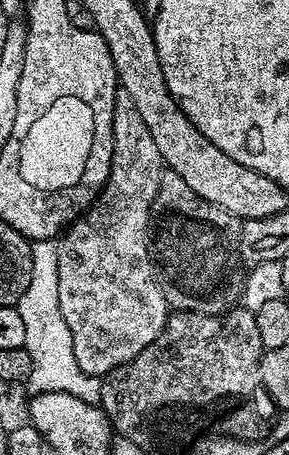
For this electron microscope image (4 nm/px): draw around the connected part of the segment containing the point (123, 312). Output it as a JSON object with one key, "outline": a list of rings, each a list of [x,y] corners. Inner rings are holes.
{"outline":[[[117,90],[108,182],[88,210],[63,232],[58,243],[58,304],[62,320],[73,337],[74,358],[87,375],[103,377],[138,357],[162,333],[168,320],[170,308],[156,280],[150,250],[152,202],[165,170],[164,158],[158,153],[158,145],[154,145],[154,137],[150,137],[150,129],[146,129],[146,121],[142,121],[130,93]]]}

